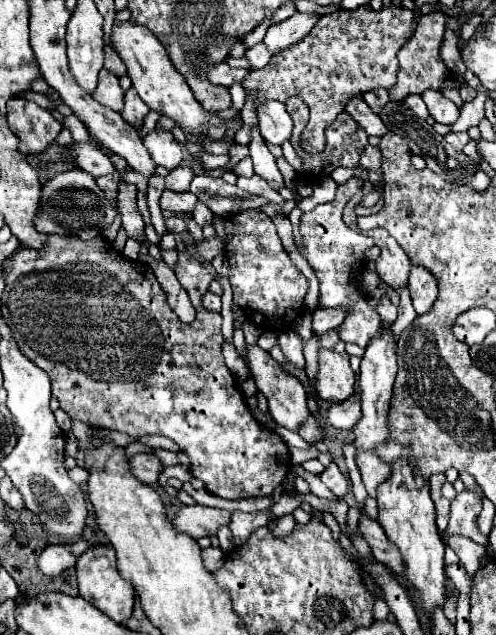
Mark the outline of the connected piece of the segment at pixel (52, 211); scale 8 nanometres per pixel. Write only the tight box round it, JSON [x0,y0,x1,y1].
[33,168,117,240]

